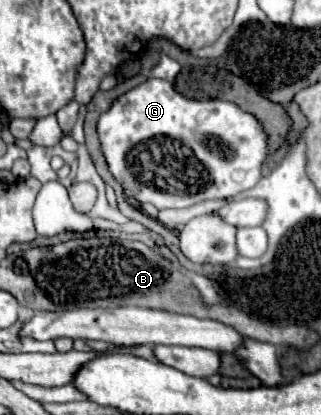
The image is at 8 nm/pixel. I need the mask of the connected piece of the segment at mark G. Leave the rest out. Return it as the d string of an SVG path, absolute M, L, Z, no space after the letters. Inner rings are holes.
M150 78L120 96L108 112L98 118L100 150L106 158L108 170L138 202L150 202L158 210L190 208L204 200L232 198L250 190L260 180L260 168L266 160L266 134L258 120L224 100L192 100L180 96L170 82Z

